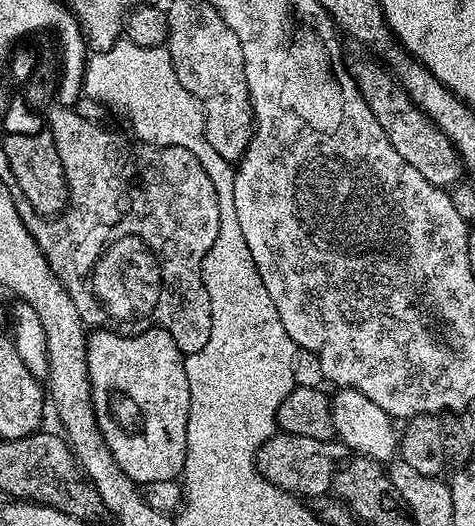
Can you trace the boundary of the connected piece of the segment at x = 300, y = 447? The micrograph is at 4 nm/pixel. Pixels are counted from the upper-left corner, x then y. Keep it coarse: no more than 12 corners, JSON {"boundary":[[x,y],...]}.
{"boundary":[[275,433],[259,475],[289,495],[325,496],[343,466],[337,441]]}

